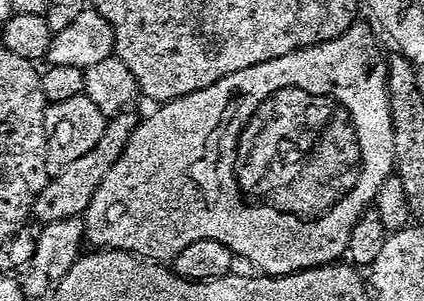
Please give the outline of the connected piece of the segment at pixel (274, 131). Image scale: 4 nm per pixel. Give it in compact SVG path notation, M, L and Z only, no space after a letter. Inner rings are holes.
M359 21L335 39L330 39L324 43L315 43L312 47L302 47L296 51L285 53L281 57L273 57L273 61L261 61L261 65L249 65L249 69L229 73L225 77L221 77L221 81L217 81L205 89L197 89L193 93L182 95L179 99L170 99L168 103L156 106L154 108L156 111L144 123L143 120L136 122L135 130L131 132L126 149L121 153L121 157L117 157L113 169L109 169L109 173L105 173L105 181L101 181L101 185L97 185L97 193L93 193L85 212L86 242L88 244L91 242L90 246L95 249L130 251L132 255L140 256L148 261L171 261L174 260L177 253L181 253L181 249L185 249L185 245L189 245L189 241L212 239L224 243L231 250L232 256L239 258L240 255L241 258L248 259L255 266L252 268L258 269L264 275L291 275L295 271L304 271L310 267L324 267L327 263L342 260L347 255L347 246L353 233L353 225L357 225L357 221L363 216L364 211L374 204L375 194L379 192L383 182L393 174L393 168L397 163L395 157L395 122L391 120L391 96L387 90L387 68L388 64L385 59L383 63L383 55L379 52L378 45L375 44L374 33L362 21Z

